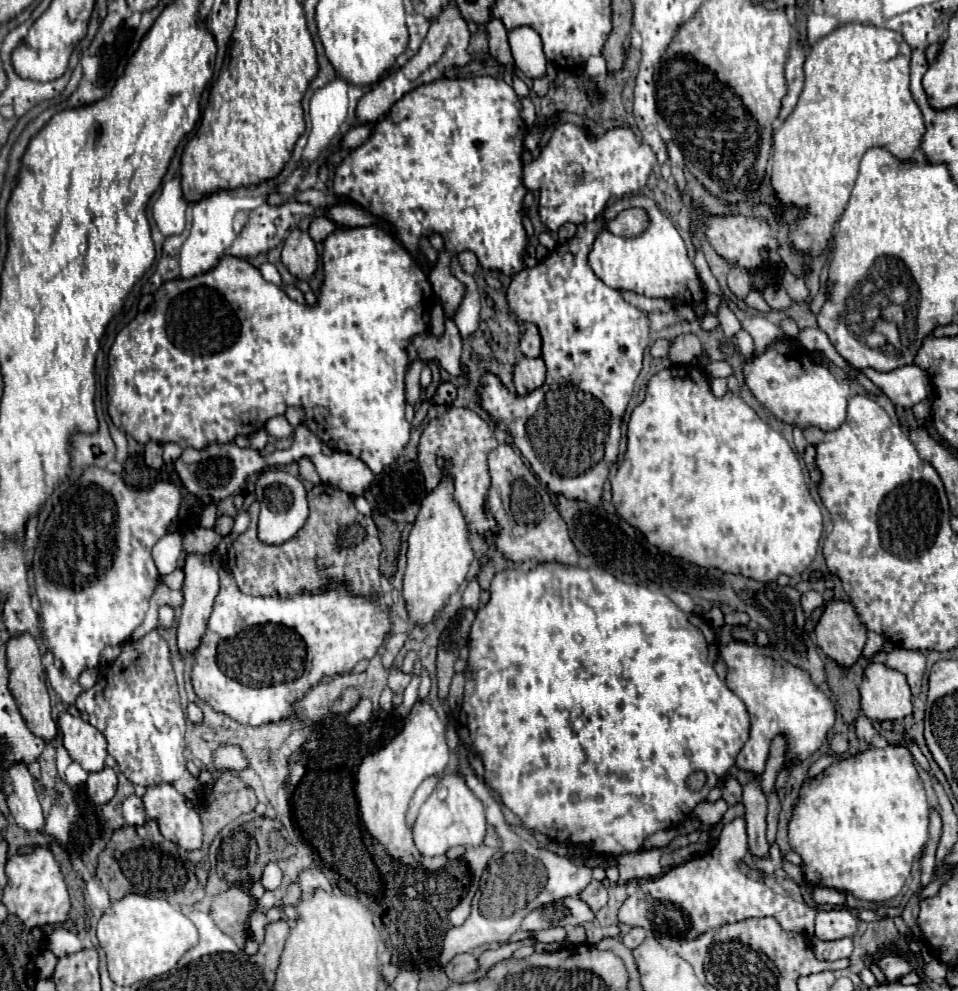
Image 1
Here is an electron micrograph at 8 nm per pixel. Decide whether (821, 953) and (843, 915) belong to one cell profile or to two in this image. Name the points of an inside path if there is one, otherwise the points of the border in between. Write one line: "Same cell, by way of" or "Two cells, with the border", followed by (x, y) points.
Two cells, with the border (815, 937), (818, 938), (818, 940), (825, 941), (839, 940), (840, 938), (847, 937), (853, 938)

